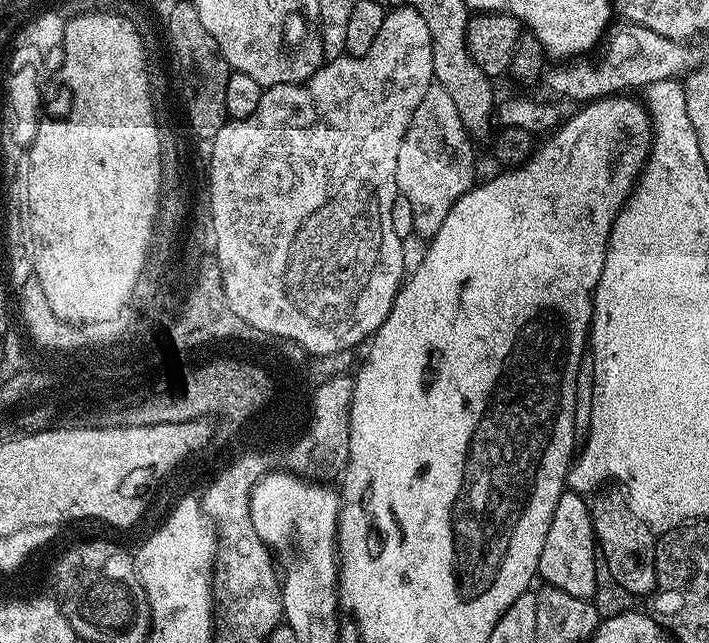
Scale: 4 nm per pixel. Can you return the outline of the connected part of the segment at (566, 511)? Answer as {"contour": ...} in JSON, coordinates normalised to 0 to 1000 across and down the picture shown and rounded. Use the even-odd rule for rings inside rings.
{"contour":[[[798,762],[787,774],[787,787],[781,787],[781,806],[776,806],[776,826],[770,829],[770,843],[764,848],[764,868],[759,868],[760,900],[767,900],[766,907],[774,914],[798,918],[798,924],[810,924],[810,930],[834,933],[841,916],[842,882],[843,848],[831,779],[819,767]]]}

